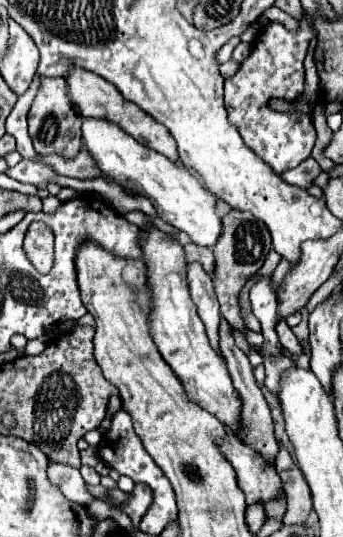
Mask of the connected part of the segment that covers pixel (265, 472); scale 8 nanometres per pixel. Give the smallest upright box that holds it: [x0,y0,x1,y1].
[216,432,284,506]

